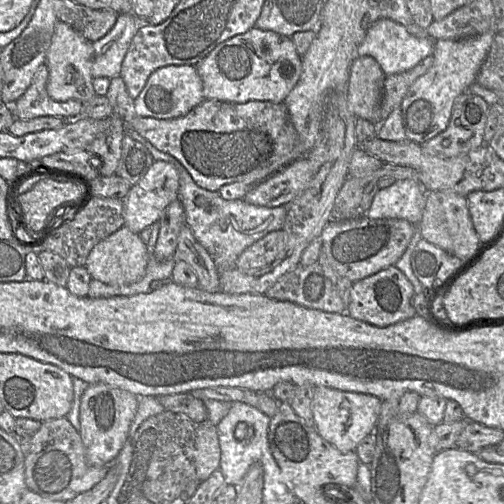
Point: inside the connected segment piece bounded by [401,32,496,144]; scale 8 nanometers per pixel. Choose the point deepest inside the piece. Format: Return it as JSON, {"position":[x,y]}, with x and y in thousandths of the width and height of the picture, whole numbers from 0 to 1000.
{"position":[847,212]}

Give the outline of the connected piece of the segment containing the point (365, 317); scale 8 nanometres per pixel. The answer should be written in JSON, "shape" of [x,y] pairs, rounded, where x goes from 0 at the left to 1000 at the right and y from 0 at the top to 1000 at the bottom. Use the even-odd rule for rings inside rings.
{"shape":[[[784,526],[700,562],[687,621],[746,649],[766,649],[827,625],[817,605],[823,575]]]}

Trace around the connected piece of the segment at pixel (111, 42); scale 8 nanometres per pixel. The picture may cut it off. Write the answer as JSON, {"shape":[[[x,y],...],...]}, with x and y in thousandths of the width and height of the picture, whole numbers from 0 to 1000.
{"shape":[[[264,26],[236,28],[222,58],[183,85],[187,113],[181,149],[185,155],[220,157],[238,149],[244,117],[284,42],[288,40],[276,40]]]}

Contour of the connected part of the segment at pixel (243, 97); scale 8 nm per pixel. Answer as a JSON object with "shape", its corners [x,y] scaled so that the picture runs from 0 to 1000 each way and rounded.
{"shape":[[[504,54],[437,85],[389,135],[401,159],[407,198],[562,204],[595,157],[597,119],[575,73]]]}

